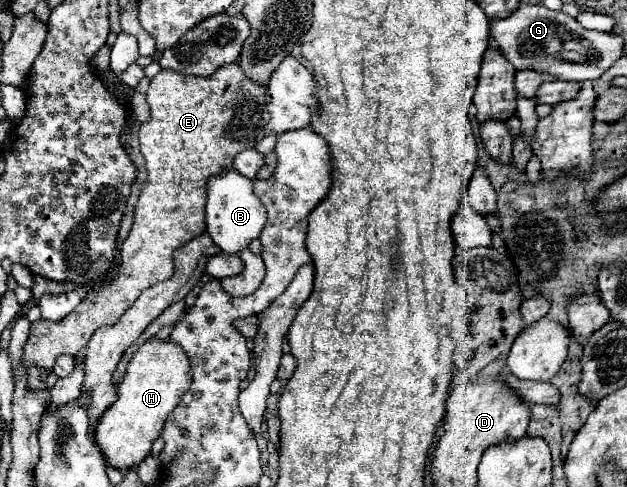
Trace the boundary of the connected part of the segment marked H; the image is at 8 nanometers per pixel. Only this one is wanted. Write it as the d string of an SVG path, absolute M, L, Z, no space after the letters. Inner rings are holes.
M148 339L146 343L142 343L130 365L128 371L124 375L124 381L118 385L118 399L116 403L100 417L98 425L96 425L96 443L100 447L100 451L106 455L108 465L116 467L116 469L132 469L138 463L142 463L150 451L152 451L152 443L154 439L162 433L164 421L170 415L172 407L176 407L182 399L182 395L186 393L186 389L192 383L192 369L188 363L188 357L184 355L184 349L172 341L166 339Z

